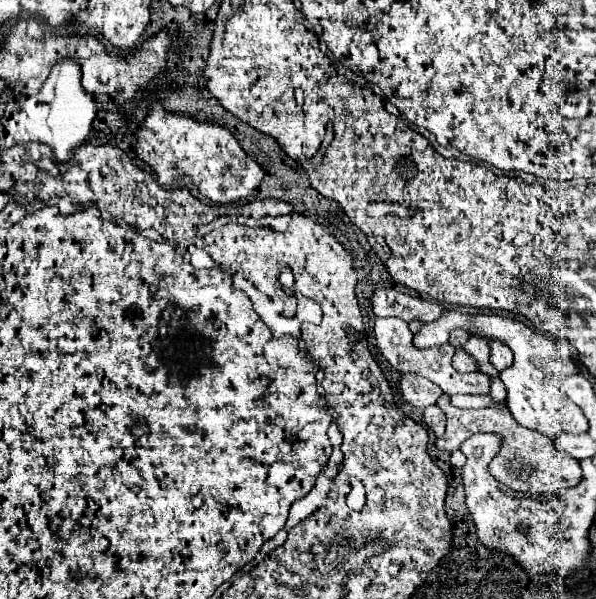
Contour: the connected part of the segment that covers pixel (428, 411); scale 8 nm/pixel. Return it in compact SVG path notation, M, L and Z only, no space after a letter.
M429 406L423 410L423 422L435 432L435 436L441 436L441 430L445 430L445 414L437 406Z

